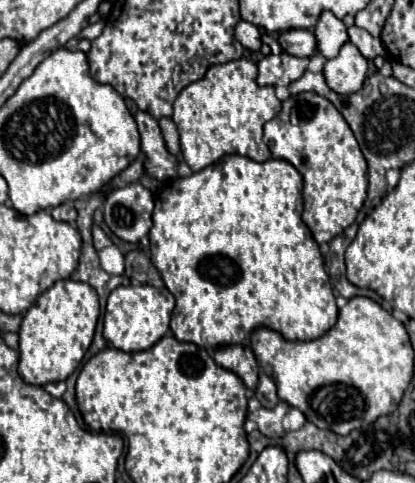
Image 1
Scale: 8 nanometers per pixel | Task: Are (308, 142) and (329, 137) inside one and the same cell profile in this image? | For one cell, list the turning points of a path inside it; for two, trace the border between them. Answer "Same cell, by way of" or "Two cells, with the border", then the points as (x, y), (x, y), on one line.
Same cell, by way of (319, 143)

